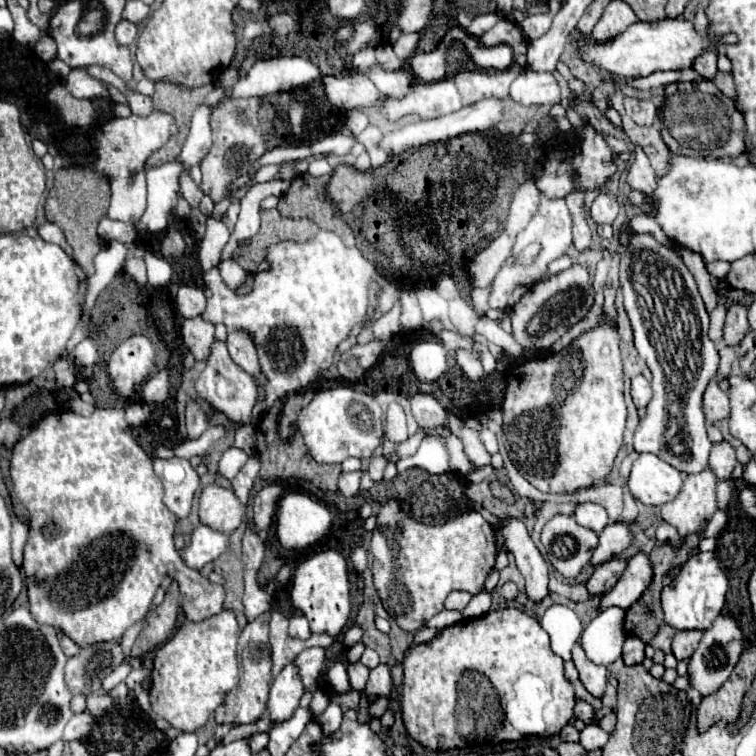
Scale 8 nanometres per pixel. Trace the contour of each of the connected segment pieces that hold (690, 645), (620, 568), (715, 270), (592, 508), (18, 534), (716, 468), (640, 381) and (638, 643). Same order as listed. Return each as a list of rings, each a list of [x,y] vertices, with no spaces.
[[[677,631],[673,637],[673,655],[677,661],[691,657],[701,641],[701,631]]]
[[[613,557],[611,561],[605,561],[601,567],[597,567],[591,575],[591,579],[587,581],[587,589],[591,595],[597,595],[597,593],[605,593],[609,591],[621,577],[621,573],[625,571],[627,567],[627,559],[617,559]]]
[[[713,261],[713,263],[707,263],[707,271],[713,275],[713,277],[725,277],[731,269],[731,263],[727,261]]]
[[[595,503],[577,505],[575,519],[577,519],[579,525],[583,525],[583,527],[595,531],[595,533],[601,533],[603,527],[609,525],[609,517],[607,517],[605,509],[601,505],[595,505]]]
[[[11,513],[11,519],[13,519],[13,531],[11,531],[13,561],[15,561],[15,565],[17,565],[17,567],[21,567],[21,563],[23,563],[23,547],[25,547],[27,535],[29,535],[29,527],[27,527],[27,523],[19,521],[13,513]]]
[[[721,441],[717,445],[713,445],[711,449],[711,457],[709,457],[709,467],[711,471],[715,473],[717,481],[727,481],[731,479],[731,473],[733,473],[733,467],[735,467],[737,459],[735,459],[735,449]]]
[[[643,375],[631,379],[631,397],[637,409],[645,407],[651,401],[651,383]]]
[[[627,637],[623,647],[623,663],[625,665],[639,665],[645,659],[645,643],[639,637]]]

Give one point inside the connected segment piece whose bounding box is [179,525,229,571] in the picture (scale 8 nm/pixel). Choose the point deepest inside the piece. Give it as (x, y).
(205, 545)

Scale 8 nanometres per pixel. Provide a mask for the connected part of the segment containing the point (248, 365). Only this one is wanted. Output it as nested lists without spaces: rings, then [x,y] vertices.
[[[235,331],[227,335],[227,345],[229,345],[229,355],[231,359],[245,371],[255,377],[255,381],[263,379],[263,373],[259,373],[259,355],[255,349],[255,341],[251,341],[249,333]]]

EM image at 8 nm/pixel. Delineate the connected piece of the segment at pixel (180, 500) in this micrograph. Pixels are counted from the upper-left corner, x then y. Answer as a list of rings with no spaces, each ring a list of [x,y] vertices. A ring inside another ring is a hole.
[[[171,457],[171,459],[153,459],[155,475],[159,477],[165,489],[165,505],[179,517],[187,517],[191,511],[191,503],[195,491],[199,487],[199,477],[187,459]]]

